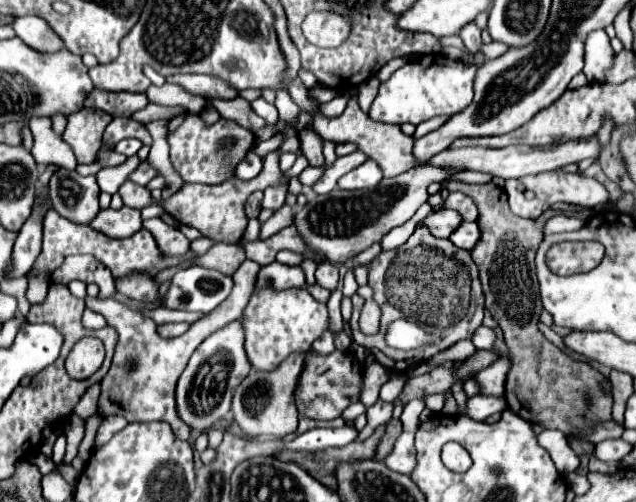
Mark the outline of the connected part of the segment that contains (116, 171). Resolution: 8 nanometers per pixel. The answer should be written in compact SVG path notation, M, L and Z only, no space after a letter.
M133 155L129 157L123 165L117 165L117 167L105 167L97 173L97 181L99 181L99 187L101 191L109 193L109 195L115 195L117 189L125 183L127 175L139 165L139 157Z

